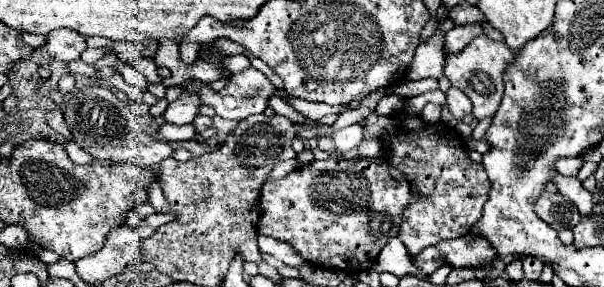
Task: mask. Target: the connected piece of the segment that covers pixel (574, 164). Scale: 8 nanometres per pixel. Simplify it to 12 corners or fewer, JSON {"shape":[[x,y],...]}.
{"shape":[[561,157],[555,169],[561,175],[577,175],[581,157]]}

